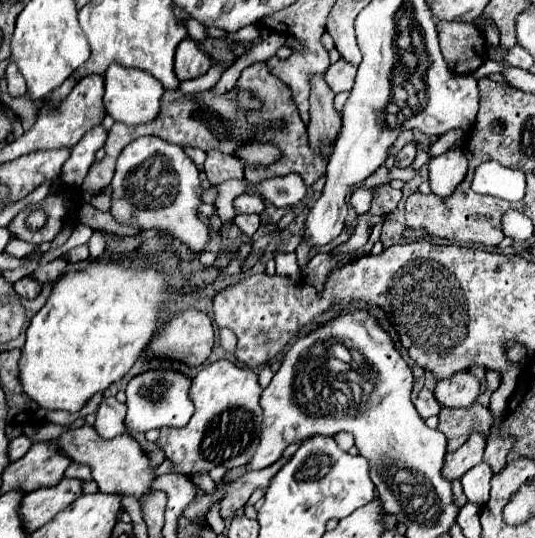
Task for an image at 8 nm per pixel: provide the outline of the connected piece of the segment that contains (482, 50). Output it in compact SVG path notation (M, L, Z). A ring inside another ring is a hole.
M440 21L438 31L440 51L448 67L458 75L472 75L488 59L486 37L474 23Z

